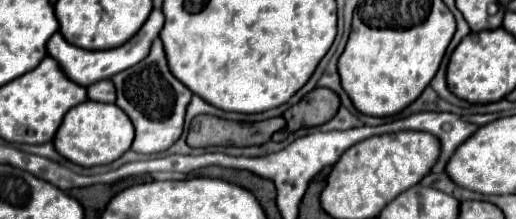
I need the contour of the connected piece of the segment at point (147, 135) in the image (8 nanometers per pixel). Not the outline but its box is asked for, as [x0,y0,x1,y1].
[112,39,192,155]

